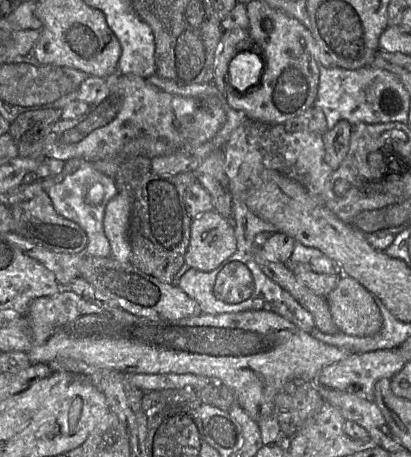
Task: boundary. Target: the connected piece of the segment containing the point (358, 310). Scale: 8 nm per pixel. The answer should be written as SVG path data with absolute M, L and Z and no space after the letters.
M341 275L336 287L325 297L339 332L350 336L367 337L380 332L383 319L374 296L355 279Z

